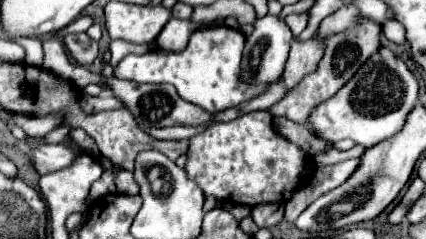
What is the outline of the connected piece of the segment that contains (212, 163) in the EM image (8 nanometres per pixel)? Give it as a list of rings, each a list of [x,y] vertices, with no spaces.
[[[254,110],[230,122],[218,122],[208,130],[204,130],[202,134],[190,138],[188,162],[186,162],[188,174],[196,178],[196,184],[204,190],[206,196],[214,196],[216,200],[222,202],[246,204],[246,206],[258,206],[264,202],[288,202],[304,182],[302,176],[306,174],[306,166],[308,166],[306,152],[298,148],[294,142],[286,140],[274,128],[272,114],[268,110]]]

